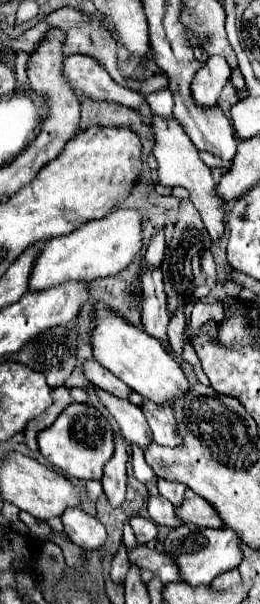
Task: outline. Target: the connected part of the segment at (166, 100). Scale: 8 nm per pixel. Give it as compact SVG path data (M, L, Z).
M165 87L161 91L149 93L147 95L147 103L149 103L149 107L151 107L153 113L159 113L163 117L169 117L171 115L171 109L173 109L173 91L169 87Z

